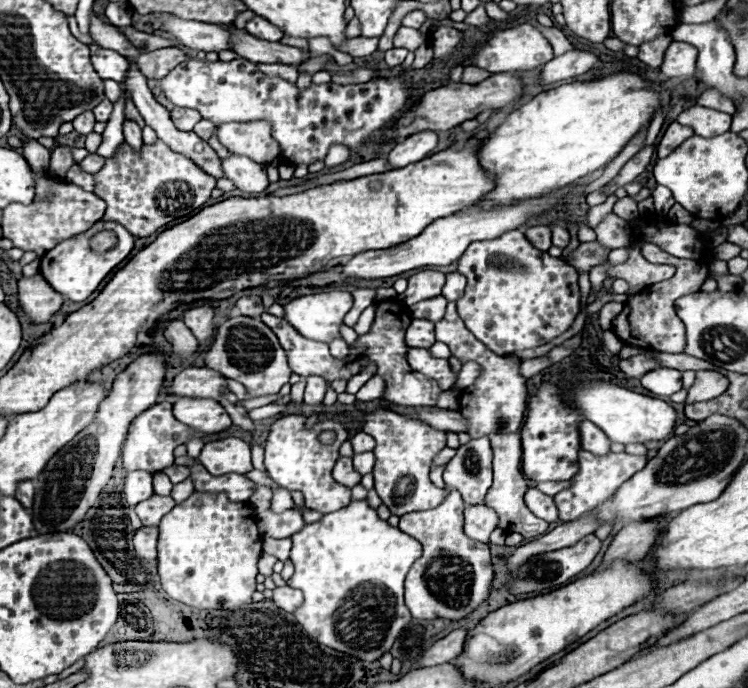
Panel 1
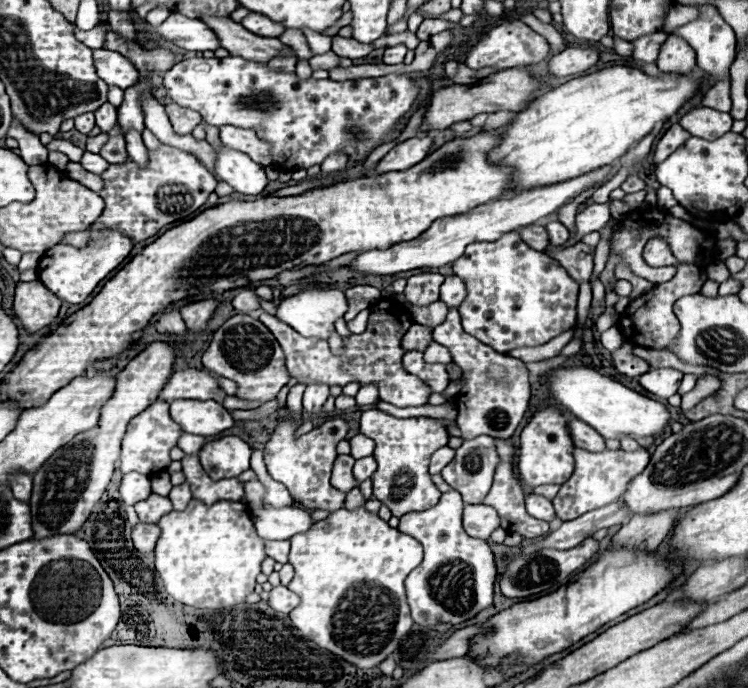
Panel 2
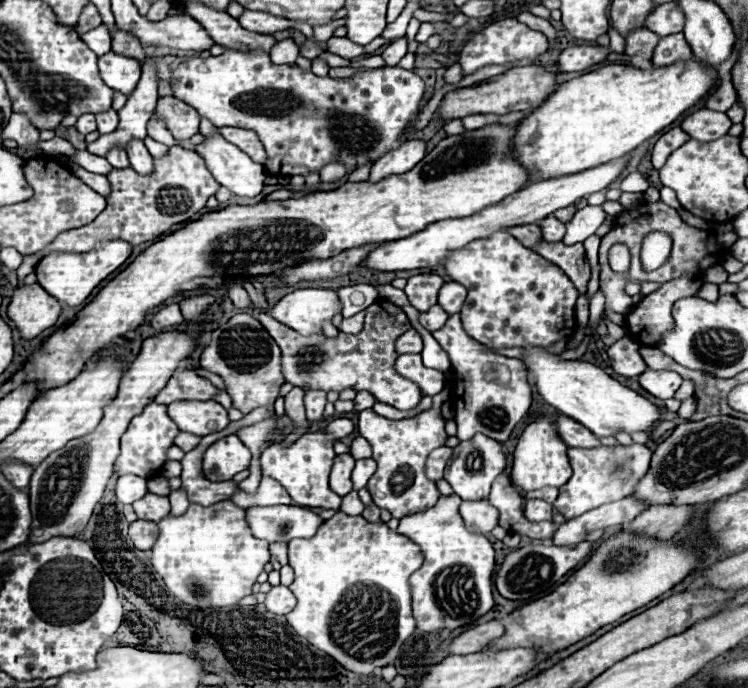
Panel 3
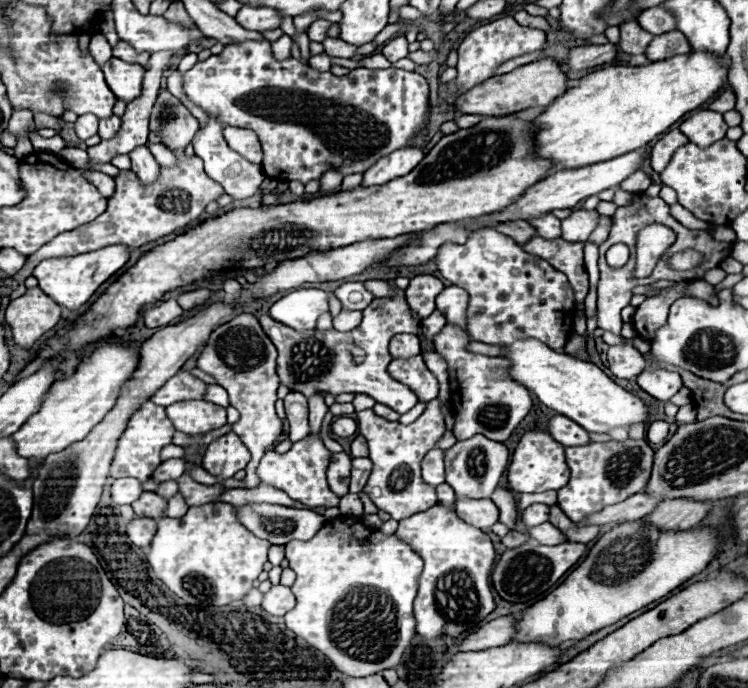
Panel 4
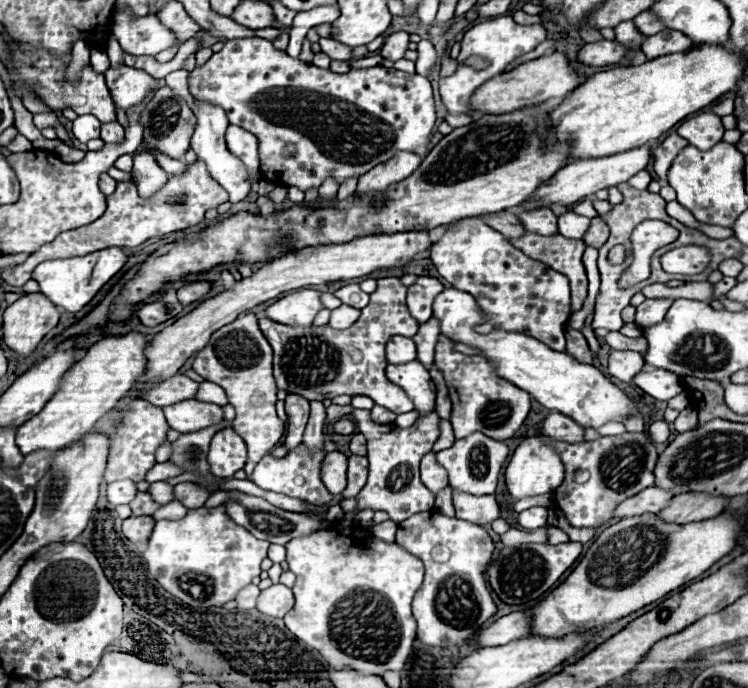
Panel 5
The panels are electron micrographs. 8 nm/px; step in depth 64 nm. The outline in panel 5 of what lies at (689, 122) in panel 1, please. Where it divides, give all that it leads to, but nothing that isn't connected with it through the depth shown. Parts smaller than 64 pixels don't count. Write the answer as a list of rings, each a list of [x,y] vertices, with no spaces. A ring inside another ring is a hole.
[[[716,114],[694,116],[678,128],[678,136],[686,138],[688,144],[700,150],[710,150],[714,144],[722,140],[722,134],[724,134],[724,126],[720,122],[720,116]]]

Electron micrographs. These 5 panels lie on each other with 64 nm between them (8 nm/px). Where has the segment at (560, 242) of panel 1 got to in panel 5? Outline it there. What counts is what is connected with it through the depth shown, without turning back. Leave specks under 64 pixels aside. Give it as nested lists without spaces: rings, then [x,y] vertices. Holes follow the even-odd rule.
[[[534,208],[530,212],[526,210],[516,210],[518,220],[522,222],[526,232],[540,234],[540,236],[552,236],[558,232],[556,216],[552,214],[550,208]]]

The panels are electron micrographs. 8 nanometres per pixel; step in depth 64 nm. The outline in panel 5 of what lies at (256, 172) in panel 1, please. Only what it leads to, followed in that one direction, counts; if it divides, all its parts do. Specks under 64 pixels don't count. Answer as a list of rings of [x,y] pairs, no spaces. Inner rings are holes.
[[[194,98],[194,114],[196,114],[196,128],[194,128],[194,136],[192,136],[192,150],[198,154],[198,160],[206,162],[208,172],[212,174],[212,178],[226,188],[226,192],[230,194],[230,202],[236,204],[240,200],[244,200],[250,194],[250,182],[248,182],[248,172],[242,166],[242,162],[232,156],[226,148],[224,142],[224,132],[228,128],[228,120],[226,120],[226,112],[222,112],[222,108],[214,106],[214,104],[206,104]]]

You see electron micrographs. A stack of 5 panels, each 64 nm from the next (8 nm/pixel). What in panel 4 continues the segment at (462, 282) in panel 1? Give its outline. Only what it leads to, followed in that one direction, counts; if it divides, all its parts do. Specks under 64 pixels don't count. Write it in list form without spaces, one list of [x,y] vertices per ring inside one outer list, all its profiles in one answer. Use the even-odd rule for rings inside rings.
[[[458,286],[444,288],[436,298],[436,308],[446,316],[448,324],[454,324],[466,332],[466,320],[468,320],[468,292]]]

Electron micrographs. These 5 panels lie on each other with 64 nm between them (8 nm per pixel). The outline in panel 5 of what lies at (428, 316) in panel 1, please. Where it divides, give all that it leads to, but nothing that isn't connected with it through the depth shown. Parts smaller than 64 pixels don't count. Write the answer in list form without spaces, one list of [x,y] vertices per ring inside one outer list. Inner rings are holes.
[[[430,318],[426,324],[420,326],[418,334],[412,338],[416,342],[416,360],[422,362],[426,370],[432,368],[434,348],[436,348],[436,342],[438,342],[438,334],[440,334],[438,320]]]

